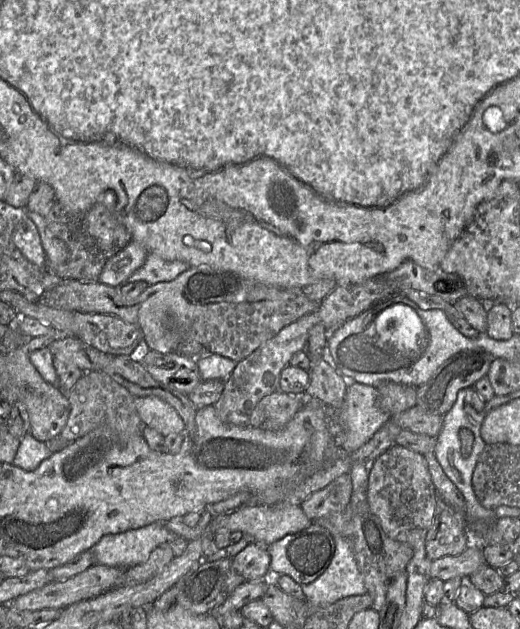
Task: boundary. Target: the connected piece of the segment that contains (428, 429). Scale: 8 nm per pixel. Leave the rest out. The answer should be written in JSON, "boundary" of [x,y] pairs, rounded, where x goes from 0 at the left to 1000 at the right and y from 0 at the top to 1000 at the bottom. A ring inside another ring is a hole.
{"boundary":[[[794,645],[752,661],[752,669],[760,671],[773,682],[838,695],[852,677],[852,660],[823,657],[804,645]]]}

